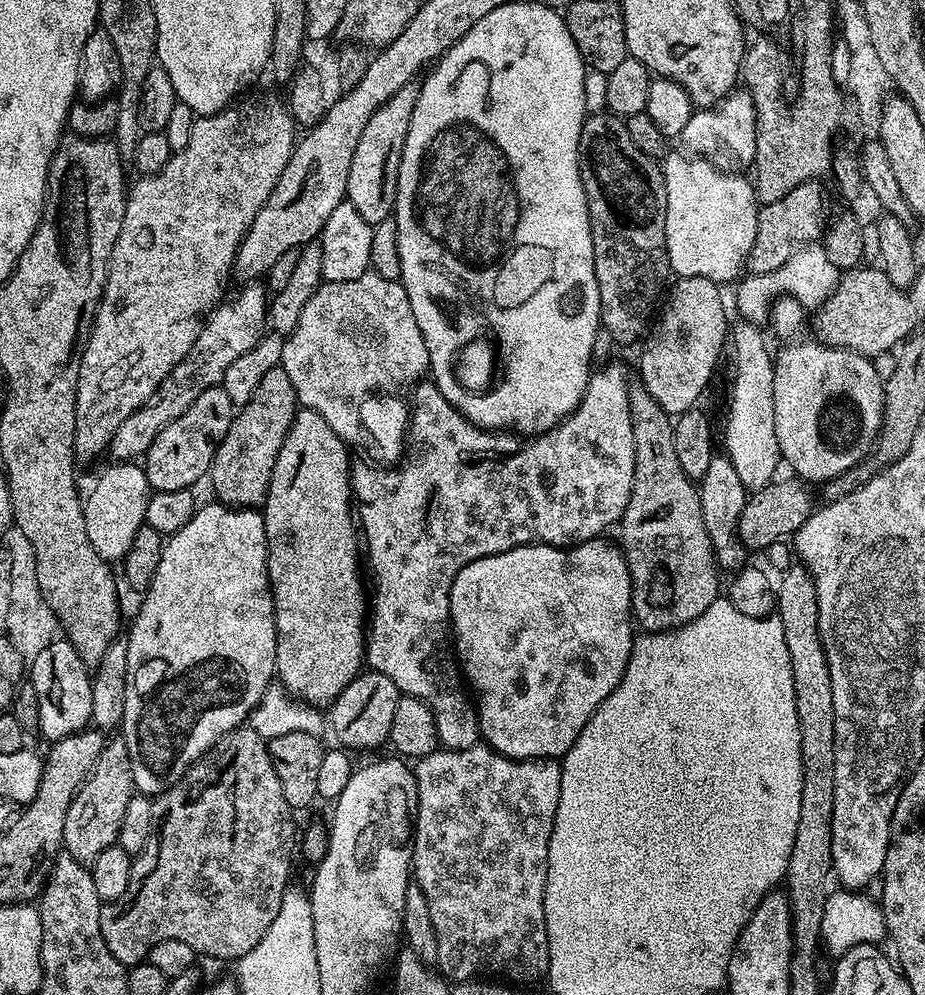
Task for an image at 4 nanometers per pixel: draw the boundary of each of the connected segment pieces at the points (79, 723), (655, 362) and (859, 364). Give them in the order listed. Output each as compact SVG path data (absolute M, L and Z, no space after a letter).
M57 638L30 660L30 682L38 693L38 732L55 742L92 724L91 690L93 677L88 665L78 658L78 650L66 638Z
M697 276L679 277L675 282L665 297L661 314L659 311L641 345L640 354L642 386L671 416L688 412L700 402L730 330L719 285Z
M782 296L776 300L771 308L770 327L777 332L784 340L792 340L779 353L774 356L774 364L772 373L774 374L774 430L778 438L778 446L780 447L780 455L785 465L789 464L793 468L795 475L805 482L823 482L825 480L833 480L838 474L842 474L846 470L856 467L865 456L872 450L872 445L876 443L877 436L880 435L880 427L882 426L882 414L884 413L884 381L878 378L875 363L867 356L859 356L857 352L847 352L844 348L830 348L819 342L811 344L808 340L796 340L803 330L804 316L806 310L794 297Z

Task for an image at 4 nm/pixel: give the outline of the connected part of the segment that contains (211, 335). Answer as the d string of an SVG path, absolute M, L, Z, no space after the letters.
M250 282L232 300L230 298L223 301L211 313L208 319L205 320L203 330L197 341L194 342L194 346L186 354L186 358L162 380L162 385L158 386L158 390L152 397L138 411L130 414L126 421L119 426L110 445L110 456L113 456L111 457L113 461L132 462L137 458L143 457L149 446L154 442L156 435L161 433L170 422L174 422L175 418L180 418L194 404L199 394L221 385L228 367L232 366L242 354L252 350L257 342L262 339L267 327L267 306L269 302L270 298L265 285L260 282Z

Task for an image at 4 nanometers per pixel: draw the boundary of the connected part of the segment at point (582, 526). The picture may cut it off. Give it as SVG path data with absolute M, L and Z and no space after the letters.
M616 363L597 367L589 375L588 389L579 406L564 421L564 432L553 430L525 443L528 445L521 452L505 460L484 460L481 464L467 464L464 460L480 460L495 452L512 452L517 437L511 432L479 428L460 415L453 404L446 402L442 390L438 390L434 382L417 383L414 388L416 405L413 403L410 408L406 455L402 463L393 467L393 472L387 472L389 469L384 466L351 465L354 516L362 533L366 572L376 579L376 604L374 600L366 624L367 667L374 672L384 672L403 695L418 698L430 706L440 744L447 751L470 750L470 746L482 740L475 703L466 691L453 645L446 635L448 595L458 570L478 558L502 554L518 546L549 544L567 548L603 537L604 531L619 521L626 510L626 502L630 502L630 490L634 486L634 430L628 401L630 381L627 370Z

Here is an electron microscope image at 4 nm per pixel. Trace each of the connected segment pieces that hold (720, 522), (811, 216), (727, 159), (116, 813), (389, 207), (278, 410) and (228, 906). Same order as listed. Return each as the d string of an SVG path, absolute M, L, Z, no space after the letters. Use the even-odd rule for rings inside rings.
M723 454L713 455L709 469L703 479L698 482L700 505L702 506L702 522L706 522L706 534L710 534L712 548L716 551L716 567L721 573L736 574L745 567L749 549L740 542L736 534L736 527L742 518L742 510L750 502L749 489L744 487L742 478L734 470L728 457ZM746 559L746 560L744 560Z
M808 180L790 194L759 209L760 228L754 238L754 246L748 255L747 271L754 275L769 274L789 261L790 256L802 247L815 245L829 227L828 204L824 201L824 188L820 180Z
M734 90L723 102L715 108L704 108L693 111L690 122L686 122L680 131L679 143L682 142L685 153L699 156L701 160L709 160L725 172L743 173L743 168L751 169L756 163L756 107L754 98L746 90Z
M123 738L109 739L100 751L94 770L88 780L78 790L78 794L70 802L70 810L66 810L66 826L64 827L63 851L81 862L91 862L112 844L117 843L122 830L122 818L126 814L126 806L130 806L130 798L134 795L134 774L130 770L130 754L126 750Z
M412 86L398 90L398 94L394 94L394 98L386 101L373 114L370 122L366 122L366 130L362 130L362 139L354 150L346 200L370 225L381 224L393 215L396 206L398 166L402 162L402 146L406 146L406 134L410 130L410 118L414 118L416 94L417 89Z
M281 367L267 371L250 400L233 415L226 438L222 438L216 447L210 481L219 503L227 504L229 508L259 509L263 505L268 497L270 478L274 474L274 462L278 462L278 450L282 450L282 442L286 442L286 434L297 411L298 401L290 374L286 374Z
M241 726L235 732L224 737L207 756L197 760L188 769L184 779L175 784L173 788L165 790L161 796L155 797L152 801L154 806L154 830L150 830L150 842L133 859L130 870L130 886L126 886L122 898L107 901L100 909L100 925L102 926L102 938L118 958L118 962L125 966L139 964L147 961L148 952L158 942L166 942L166 938L178 938L178 942L186 942L201 957L213 956L216 960L229 960L235 962L241 956L245 956L258 942L262 942L262 934L270 930L274 918L278 918L278 910L282 910L284 895L290 890L288 879L292 876L292 852L298 848L298 828L292 821L294 810L286 802L286 794L282 794L282 782L278 782L278 774L274 774L274 762L268 753L268 741L255 732L253 728Z

